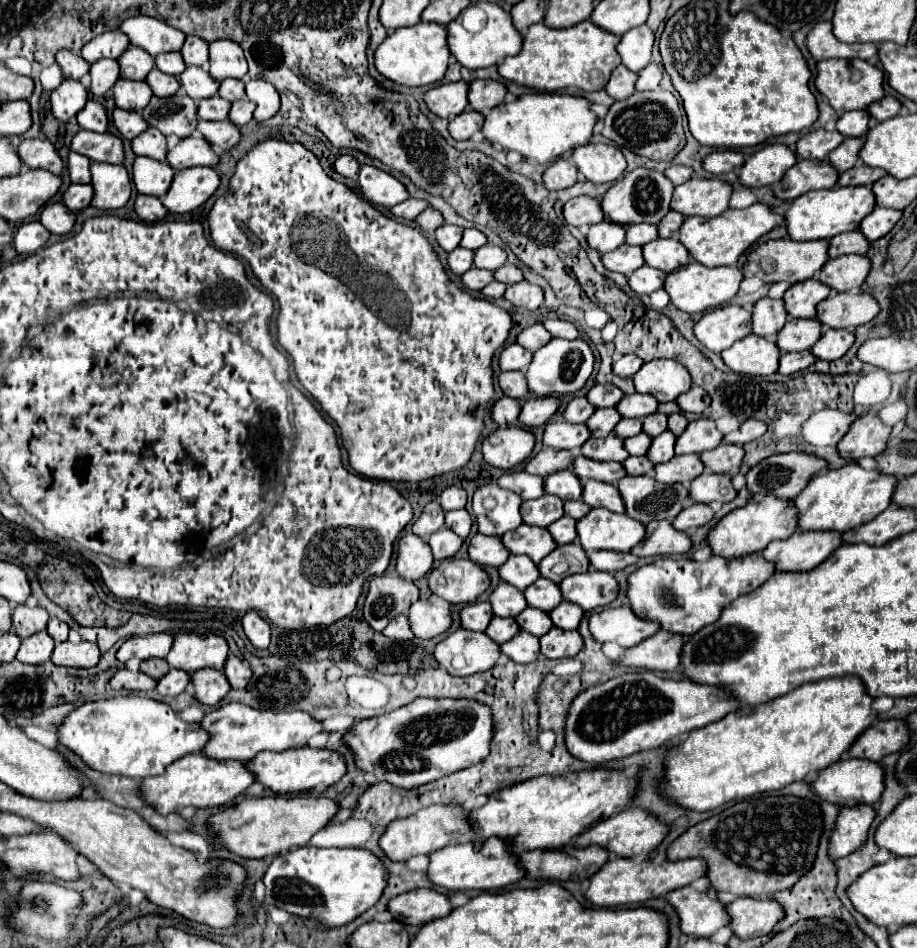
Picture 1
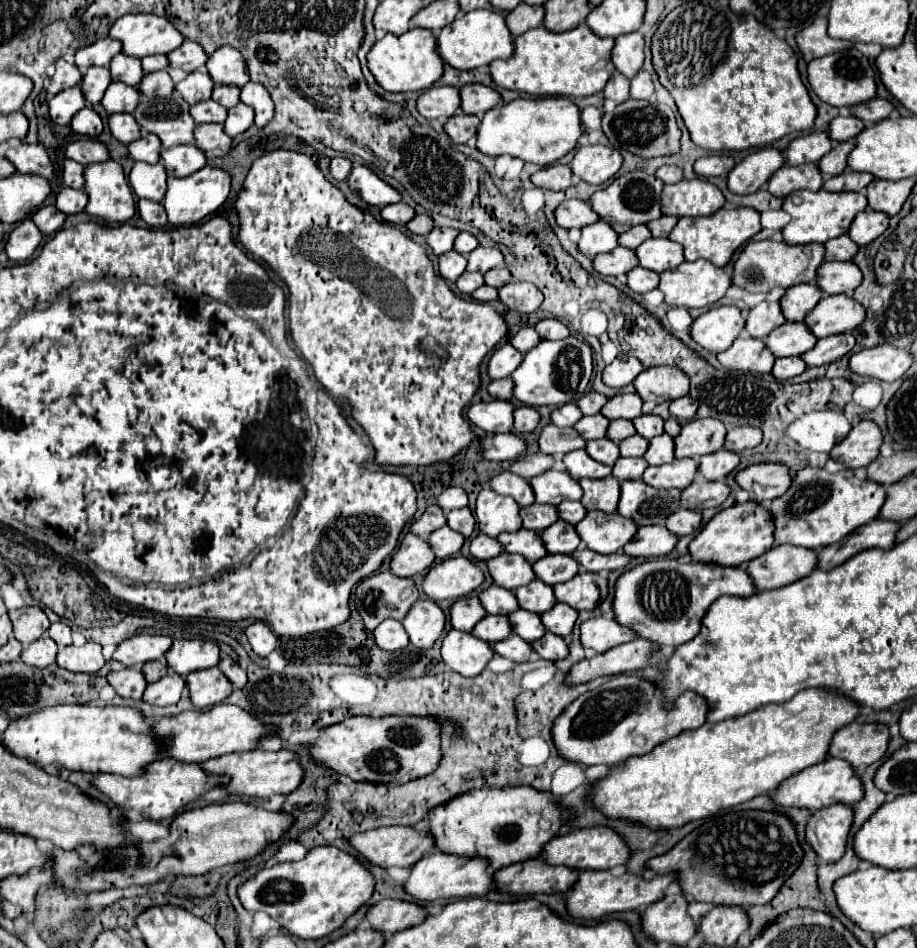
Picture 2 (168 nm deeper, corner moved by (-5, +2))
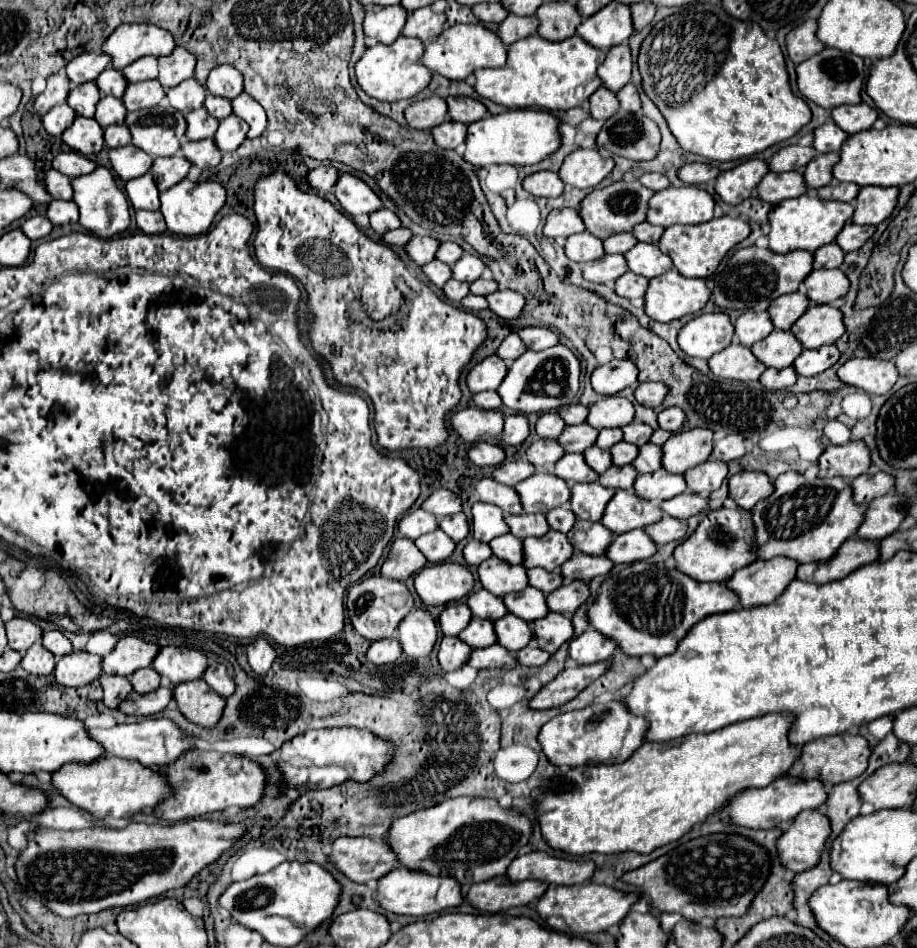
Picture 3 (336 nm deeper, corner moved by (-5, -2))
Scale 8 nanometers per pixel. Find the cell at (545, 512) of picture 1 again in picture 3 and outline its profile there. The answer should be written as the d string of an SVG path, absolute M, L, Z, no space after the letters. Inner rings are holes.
M519 514L519 516L505 516L505 522L511 528L511 534L525 540L527 536L543 536L549 532L549 524L545 514Z

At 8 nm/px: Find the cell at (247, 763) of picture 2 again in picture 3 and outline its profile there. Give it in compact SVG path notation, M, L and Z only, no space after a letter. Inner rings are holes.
M207 750L187 752L179 756L177 762L165 766L163 772L167 774L169 784L175 788L175 796L159 804L153 812L155 816L165 818L169 822L203 816L209 812L231 808L231 806L239 806L239 808L255 806L263 800L267 778L269 778L259 762L253 762L245 756L217 754L217 752L207 752Z

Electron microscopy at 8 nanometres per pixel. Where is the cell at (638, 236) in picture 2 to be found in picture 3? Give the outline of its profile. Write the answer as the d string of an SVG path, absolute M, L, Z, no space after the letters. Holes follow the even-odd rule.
M633 232L613 234L613 236L605 238L605 252L607 252L607 254L625 254L625 252L629 252L629 248L633 248L635 244L637 244L637 238L633 236Z

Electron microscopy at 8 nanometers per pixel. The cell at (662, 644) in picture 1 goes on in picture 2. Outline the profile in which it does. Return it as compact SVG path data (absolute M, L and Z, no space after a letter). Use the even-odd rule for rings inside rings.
M635 638L627 644L621 644L617 648L603 652L603 654L597 654L589 660L577 662L569 670L565 684L577 686L577 684L585 684L585 682L599 678L599 676L617 676L617 674L623 674L623 672L641 670L649 664L649 656L655 650L657 650L657 646L649 644L647 640Z

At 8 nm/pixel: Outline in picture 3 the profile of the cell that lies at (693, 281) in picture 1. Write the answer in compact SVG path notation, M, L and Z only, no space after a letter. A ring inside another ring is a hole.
M673 268L649 282L645 312L657 322L669 322L699 312L709 298L711 290L705 278L687 278Z

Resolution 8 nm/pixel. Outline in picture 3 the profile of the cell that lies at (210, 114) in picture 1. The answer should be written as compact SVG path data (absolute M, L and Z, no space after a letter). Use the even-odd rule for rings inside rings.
M199 108L197 112L189 112L187 114L187 132L185 136L189 140L203 140L203 138L211 138L219 128L219 120L209 116L209 112L205 108Z

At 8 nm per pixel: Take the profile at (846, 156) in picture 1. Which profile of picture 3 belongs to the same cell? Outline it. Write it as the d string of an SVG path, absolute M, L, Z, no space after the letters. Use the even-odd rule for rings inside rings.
M837 152L819 154L815 160L811 160L803 172L809 188L827 186L833 180L833 164L837 164L837 160L839 160Z

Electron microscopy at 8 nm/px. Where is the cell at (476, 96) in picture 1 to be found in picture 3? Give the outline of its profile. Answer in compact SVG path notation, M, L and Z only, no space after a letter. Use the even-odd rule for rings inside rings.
M449 96L447 98L447 106L449 106L449 116L455 122L463 122L463 124L471 124L477 122L481 118L485 118L487 108L483 102L475 100L475 98L463 98L463 96Z

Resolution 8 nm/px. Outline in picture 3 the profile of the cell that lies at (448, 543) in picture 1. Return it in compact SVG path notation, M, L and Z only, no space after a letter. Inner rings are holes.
M441 528L417 538L415 544L431 564L447 560L455 550L455 542L445 532L441 532Z

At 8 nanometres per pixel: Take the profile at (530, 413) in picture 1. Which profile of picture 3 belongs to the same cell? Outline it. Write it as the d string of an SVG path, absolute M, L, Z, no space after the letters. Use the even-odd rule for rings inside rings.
M511 414L505 418L503 444L519 446L529 436L529 420L523 414Z

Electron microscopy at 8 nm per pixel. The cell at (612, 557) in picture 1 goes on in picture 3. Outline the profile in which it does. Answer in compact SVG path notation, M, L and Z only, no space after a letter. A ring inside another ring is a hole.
M573 552L573 556L561 566L565 582L585 580L589 582L595 576L607 576L613 570L613 562L607 556L589 556L583 552Z

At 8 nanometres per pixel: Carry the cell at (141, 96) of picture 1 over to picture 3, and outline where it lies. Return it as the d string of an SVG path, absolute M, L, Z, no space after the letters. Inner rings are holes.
M103 96L97 104L97 112L95 112L95 120L107 128L111 124L123 124L125 122L125 106L121 104L121 98L115 96Z

